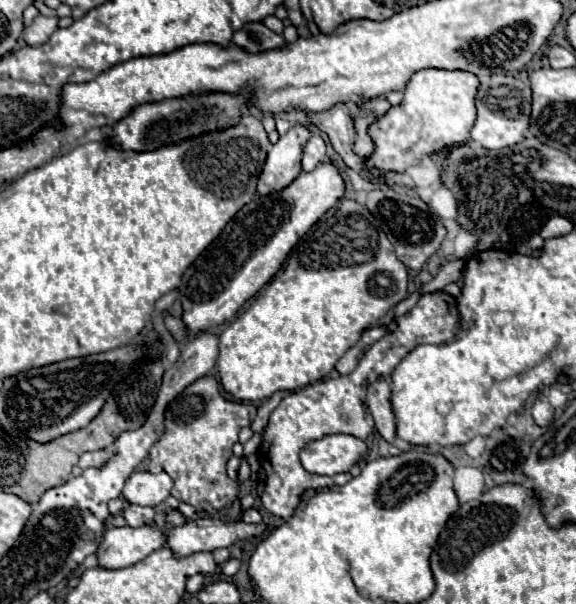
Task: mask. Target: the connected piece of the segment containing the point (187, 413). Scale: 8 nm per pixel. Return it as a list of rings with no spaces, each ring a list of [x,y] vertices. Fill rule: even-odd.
[[[204,376],[168,404],[164,434],[150,448],[148,470],[152,474],[166,472],[174,480],[174,498],[212,514],[238,498],[238,482],[228,478],[226,462],[232,456],[234,442],[238,442],[240,428],[250,426],[254,418],[254,404],[226,400],[220,394],[218,382],[212,376]]]

